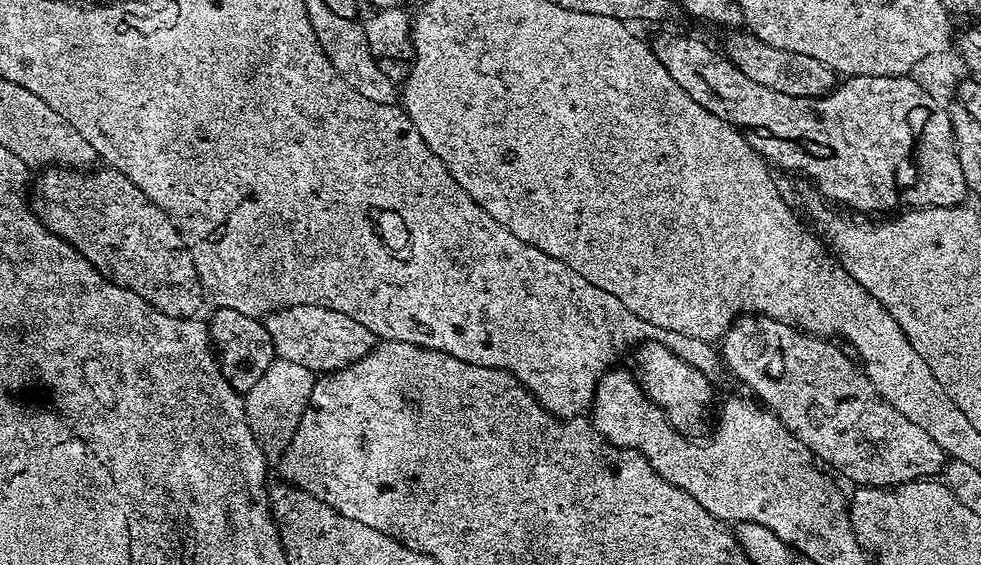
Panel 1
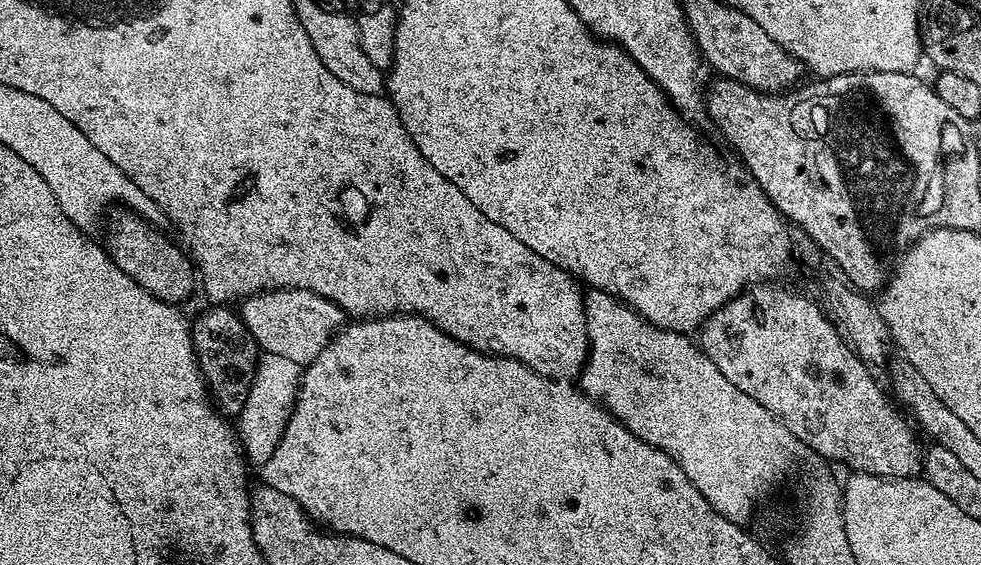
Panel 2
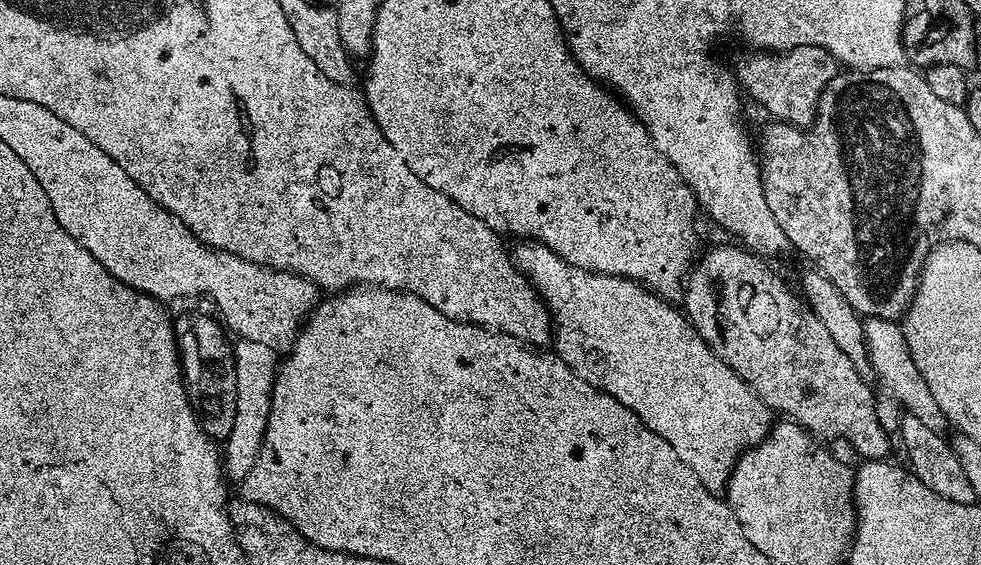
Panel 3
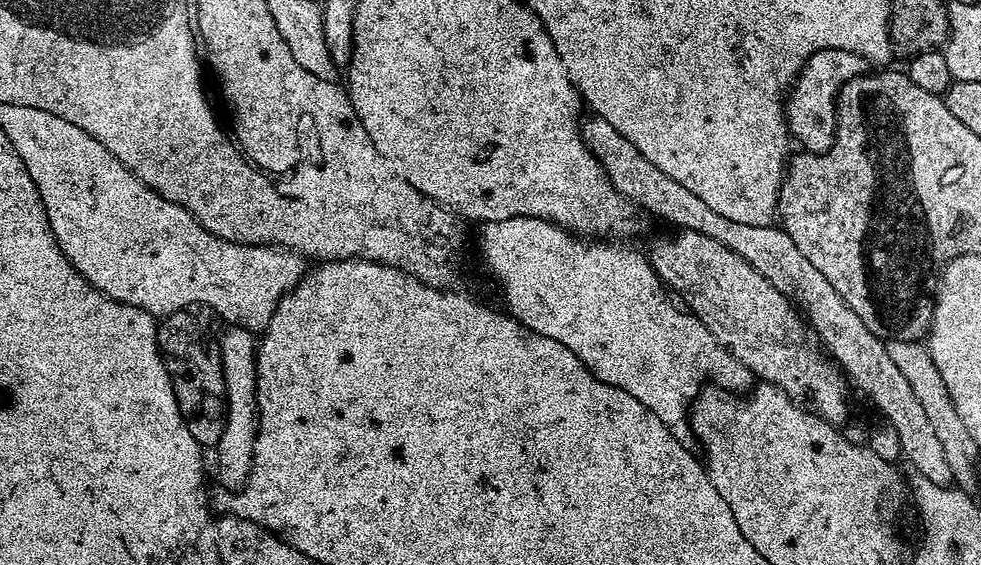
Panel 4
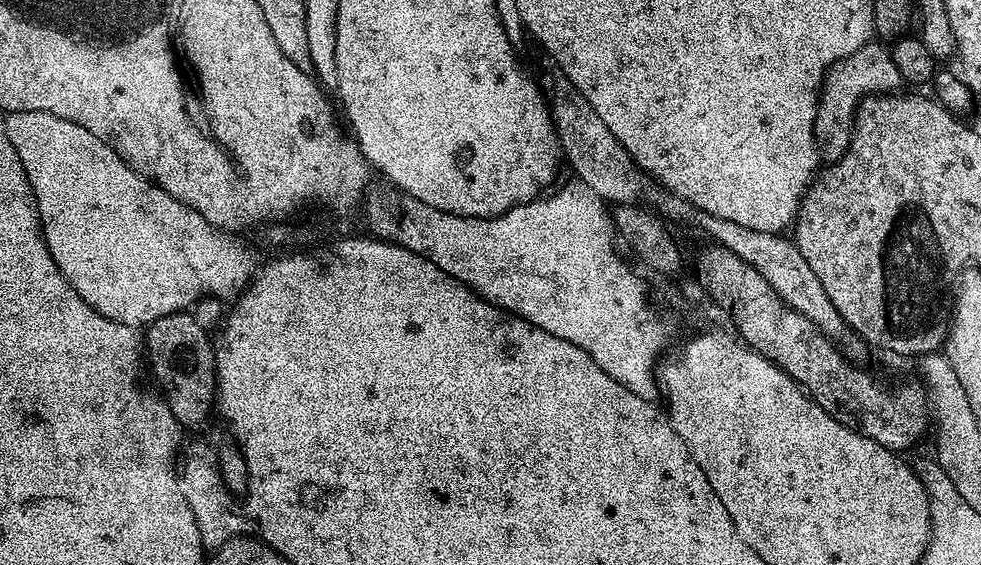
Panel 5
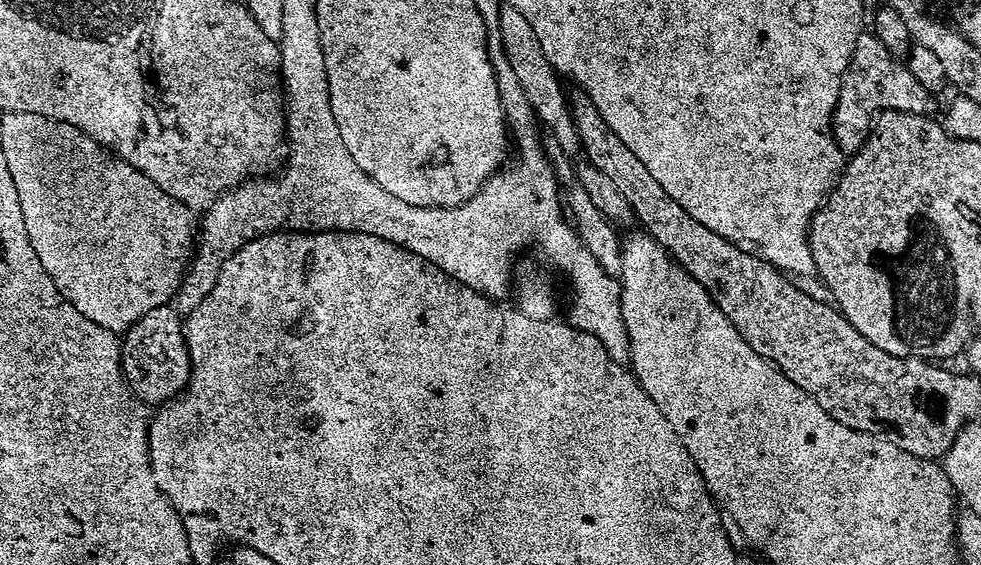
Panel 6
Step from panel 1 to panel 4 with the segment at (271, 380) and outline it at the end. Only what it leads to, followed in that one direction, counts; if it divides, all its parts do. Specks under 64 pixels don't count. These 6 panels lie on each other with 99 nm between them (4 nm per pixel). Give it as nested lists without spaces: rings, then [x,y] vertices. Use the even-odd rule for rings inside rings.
[[[235,326],[225,327],[225,332],[218,337],[220,361],[222,362],[223,393],[226,397],[226,415],[222,438],[217,442],[216,480],[228,492],[243,493],[248,485],[248,475],[252,469],[254,458],[254,442],[256,441],[256,426],[258,413],[256,410],[256,350],[258,347],[257,333],[249,328]]]

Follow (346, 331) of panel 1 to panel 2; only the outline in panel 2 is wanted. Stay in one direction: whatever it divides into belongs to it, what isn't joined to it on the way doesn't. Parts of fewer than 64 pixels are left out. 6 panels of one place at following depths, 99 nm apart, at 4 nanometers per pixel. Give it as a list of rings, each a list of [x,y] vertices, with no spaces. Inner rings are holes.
[[[301,288],[269,290],[245,296],[238,311],[261,353],[279,354],[281,358],[290,358],[290,362],[298,362],[302,366],[311,364],[334,333],[346,323],[346,313],[338,305]]]

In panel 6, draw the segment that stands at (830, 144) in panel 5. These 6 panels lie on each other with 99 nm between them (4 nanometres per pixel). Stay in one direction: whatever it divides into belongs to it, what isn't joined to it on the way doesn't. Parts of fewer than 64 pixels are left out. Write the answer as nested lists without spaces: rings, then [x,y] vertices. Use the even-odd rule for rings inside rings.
[[[871,31],[861,32],[850,66],[842,78],[836,109],[832,115],[832,136],[841,152],[851,154],[864,144],[868,131],[881,112],[928,114],[933,110],[933,97],[910,74],[907,63],[894,57]]]

